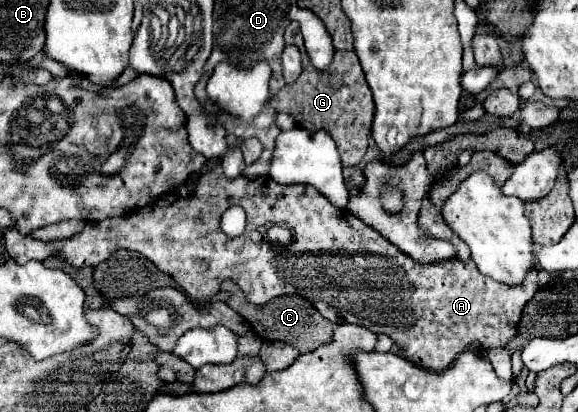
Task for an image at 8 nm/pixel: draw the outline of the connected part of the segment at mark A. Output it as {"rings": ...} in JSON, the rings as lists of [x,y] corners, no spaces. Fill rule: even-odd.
{"rings":[[[221,167],[205,171],[189,197],[177,199],[167,207],[147,205],[141,211],[125,217],[105,219],[101,223],[91,221],[77,235],[47,243],[57,249],[57,257],[73,267],[95,267],[111,257],[119,245],[131,251],[139,251],[149,257],[159,271],[171,275],[183,287],[187,297],[197,305],[217,295],[225,279],[233,279],[245,291],[247,299],[255,305],[263,305],[279,295],[289,293],[305,297],[323,317],[339,325],[355,323],[373,333],[385,333],[405,353],[405,359],[429,371],[447,369],[457,359],[457,355],[473,343],[479,343],[485,349],[505,347],[507,341],[515,337],[521,309],[539,289],[537,269],[531,269],[523,283],[505,285],[481,275],[473,259],[469,259],[467,263],[459,259],[447,259],[431,265],[419,263],[399,247],[389,243],[385,237],[381,237],[377,231],[373,231],[369,225],[359,221],[347,209],[333,207],[311,185],[279,185],[271,177],[247,179],[243,175],[229,181],[225,179]],[[231,205],[239,205],[247,213],[247,231],[235,239],[227,237],[219,227],[221,215]],[[271,225],[287,227],[293,233],[293,243],[285,249],[271,247],[265,241],[265,231]]]}

